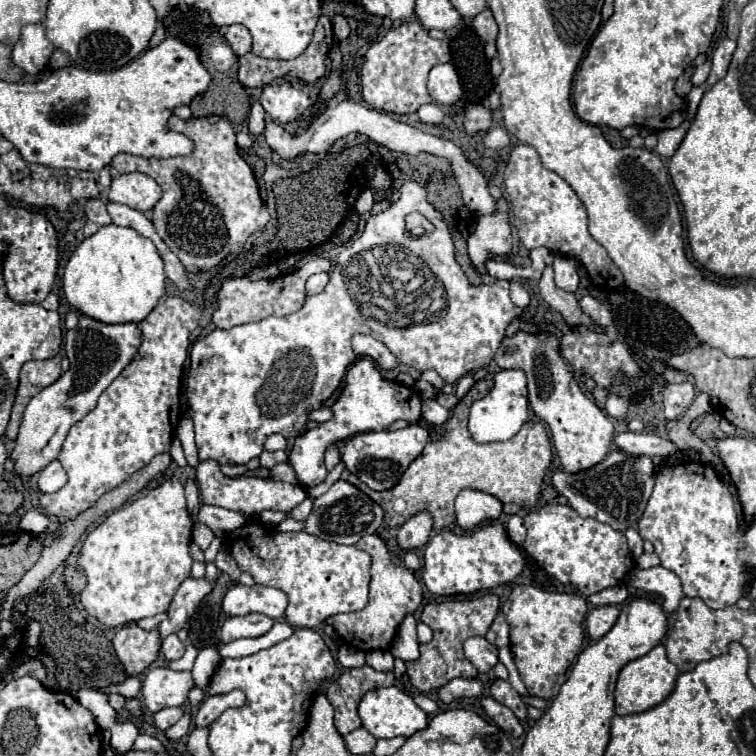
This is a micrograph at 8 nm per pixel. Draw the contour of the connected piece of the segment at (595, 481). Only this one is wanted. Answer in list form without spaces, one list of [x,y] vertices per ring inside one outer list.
[[[612,449],[604,461],[596,463],[590,469],[578,473],[566,473],[562,469],[554,469],[552,485],[560,495],[568,499],[568,505],[580,517],[592,517],[618,531],[624,531],[628,527],[636,527],[640,515],[644,513],[644,507],[652,495],[654,475],[656,465],[652,463],[650,457],[624,455],[622,451]]]

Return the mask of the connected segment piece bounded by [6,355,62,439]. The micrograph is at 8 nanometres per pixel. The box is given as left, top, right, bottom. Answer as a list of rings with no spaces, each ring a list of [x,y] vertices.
[[[56,355],[52,359],[28,361],[28,363],[22,365],[22,369],[20,369],[20,383],[18,383],[16,399],[14,399],[14,405],[12,405],[10,423],[6,427],[6,437],[8,439],[16,439],[18,427],[20,427],[20,421],[22,421],[22,413],[24,413],[28,401],[34,395],[38,395],[44,387],[48,387],[54,381],[58,381],[58,377],[62,375],[60,361],[62,361],[62,357]]]

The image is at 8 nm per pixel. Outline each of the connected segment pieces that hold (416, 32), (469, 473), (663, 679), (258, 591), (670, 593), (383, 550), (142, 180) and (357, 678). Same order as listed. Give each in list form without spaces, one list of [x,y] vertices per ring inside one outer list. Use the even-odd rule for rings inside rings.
[[[406,21],[390,29],[380,41],[376,41],[364,55],[364,65],[360,69],[360,91],[362,99],[386,113],[408,115],[420,109],[420,105],[432,103],[432,97],[426,89],[428,71],[436,63],[448,63],[450,49],[448,39],[432,39],[428,31],[420,27],[418,21]]]
[[[490,377],[476,381],[466,397],[456,405],[452,417],[446,421],[446,435],[436,443],[428,443],[392,489],[374,491],[364,485],[356,475],[348,477],[349,483],[354,483],[363,493],[368,493],[384,509],[384,521],[390,527],[404,525],[412,515],[420,511],[428,511],[432,515],[434,531],[450,527],[454,523],[454,499],[466,487],[494,495],[502,503],[518,503],[526,509],[536,507],[540,499],[542,479],[552,463],[552,447],[544,425],[524,423],[524,427],[504,443],[478,445],[472,443],[468,435],[468,411],[476,399],[482,399],[490,391],[490,387]],[[396,503],[402,503],[402,507],[396,507]]]
[[[656,645],[644,657],[638,657],[622,667],[618,681],[616,681],[616,693],[614,693],[616,695],[616,713],[618,715],[640,713],[640,711],[646,711],[662,703],[672,693],[676,677],[678,677],[678,667],[666,659],[664,645]]]
[[[232,585],[222,601],[222,611],[228,617],[234,615],[248,615],[248,613],[262,613],[272,619],[284,617],[288,599],[280,589],[264,587],[264,585]]]
[[[650,567],[650,569],[634,569],[628,579],[630,585],[644,593],[662,595],[662,608],[666,613],[675,612],[682,601],[682,583],[678,575],[664,567]]]
[[[364,535],[358,543],[358,549],[366,549],[366,553],[370,553],[372,557],[372,567],[370,567],[370,601],[364,609],[354,611],[354,613],[340,613],[340,615],[332,615],[326,619],[328,625],[332,625],[336,629],[336,633],[340,635],[340,639],[344,643],[348,643],[350,647],[358,649],[358,651],[372,651],[372,649],[386,649],[400,625],[400,621],[408,615],[408,613],[416,613],[416,609],[422,603],[422,587],[416,581],[414,573],[406,567],[398,567],[392,563],[386,541],[380,535]]]
[[[124,173],[112,179],[108,199],[114,203],[128,205],[138,211],[152,211],[162,195],[160,185],[146,173]]]
[[[368,665],[346,669],[338,679],[330,681],[326,689],[326,697],[336,711],[334,725],[338,733],[346,735],[360,727],[358,701],[360,701],[360,695],[364,695],[364,691],[370,691],[376,687],[390,687],[394,683],[396,683],[394,673],[380,673]]]

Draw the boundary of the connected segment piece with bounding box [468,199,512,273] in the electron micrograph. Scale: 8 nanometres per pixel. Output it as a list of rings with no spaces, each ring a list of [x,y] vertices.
[[[498,201],[496,215],[480,217],[474,233],[468,239],[468,255],[478,273],[488,273],[486,263],[494,257],[508,255],[512,249],[512,235],[508,225],[508,203]]]

